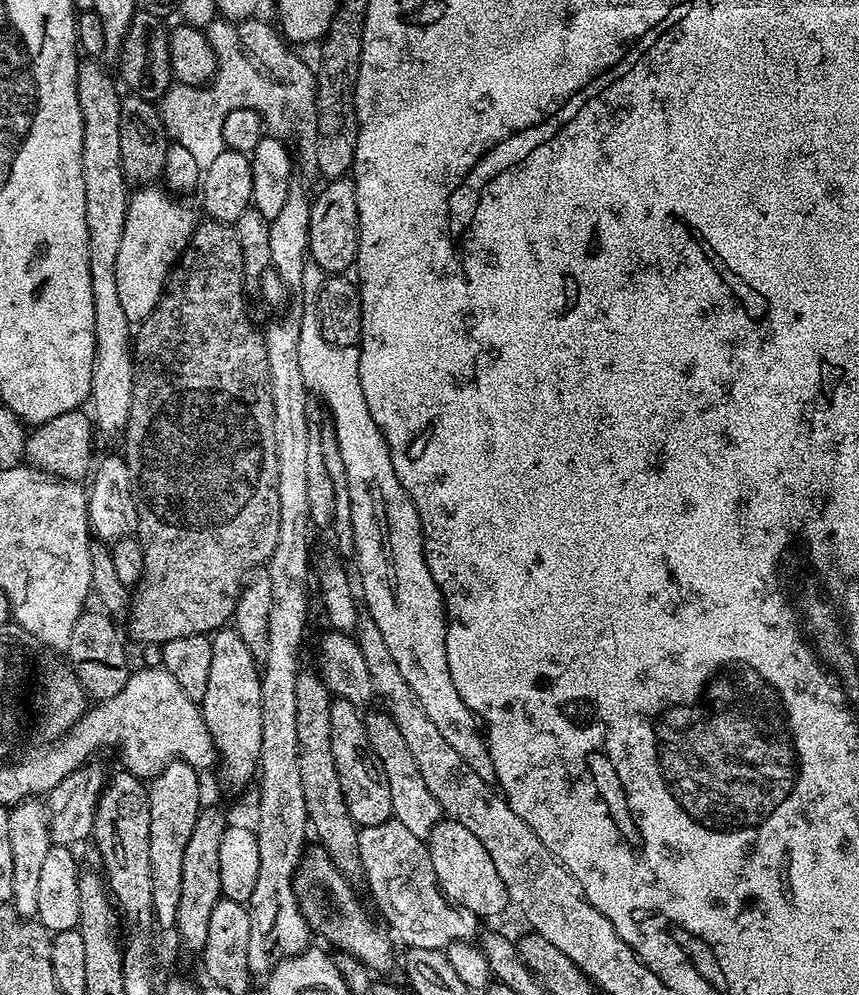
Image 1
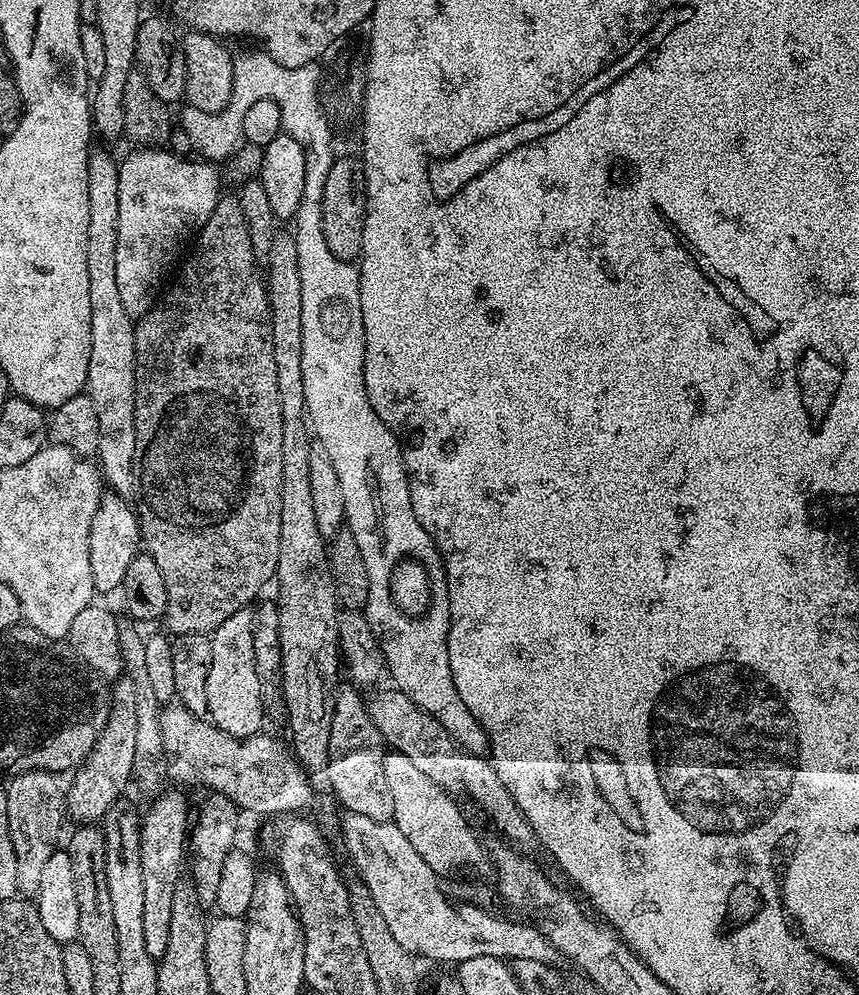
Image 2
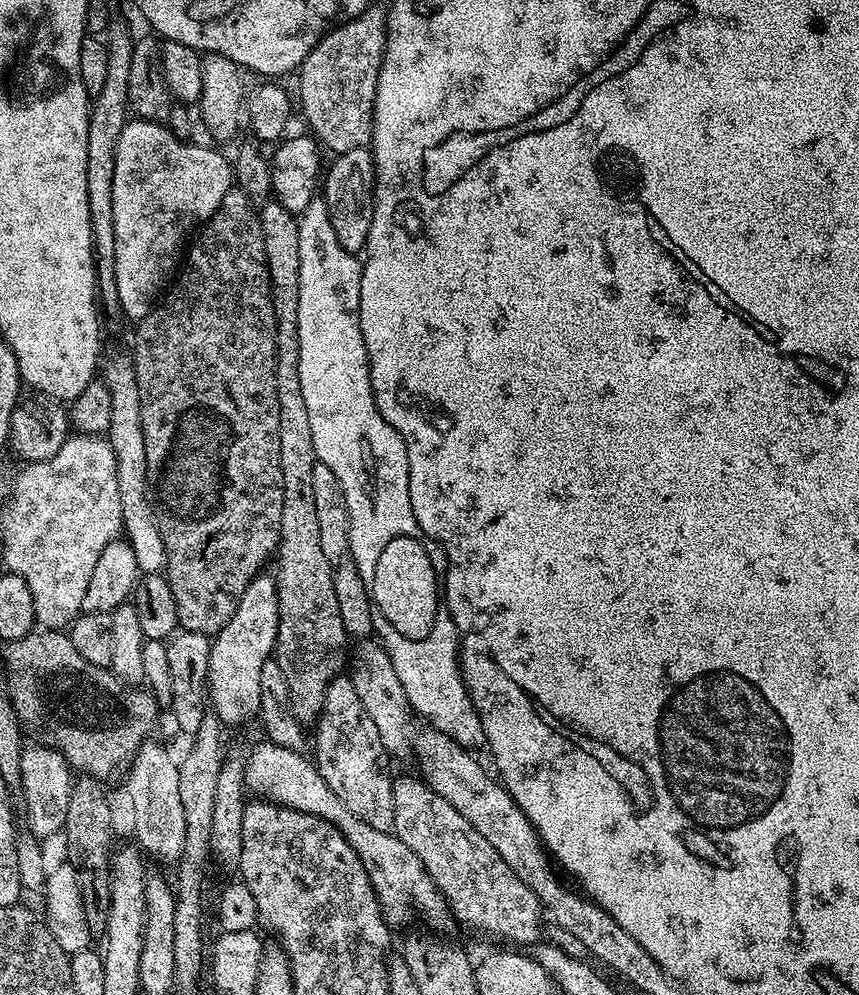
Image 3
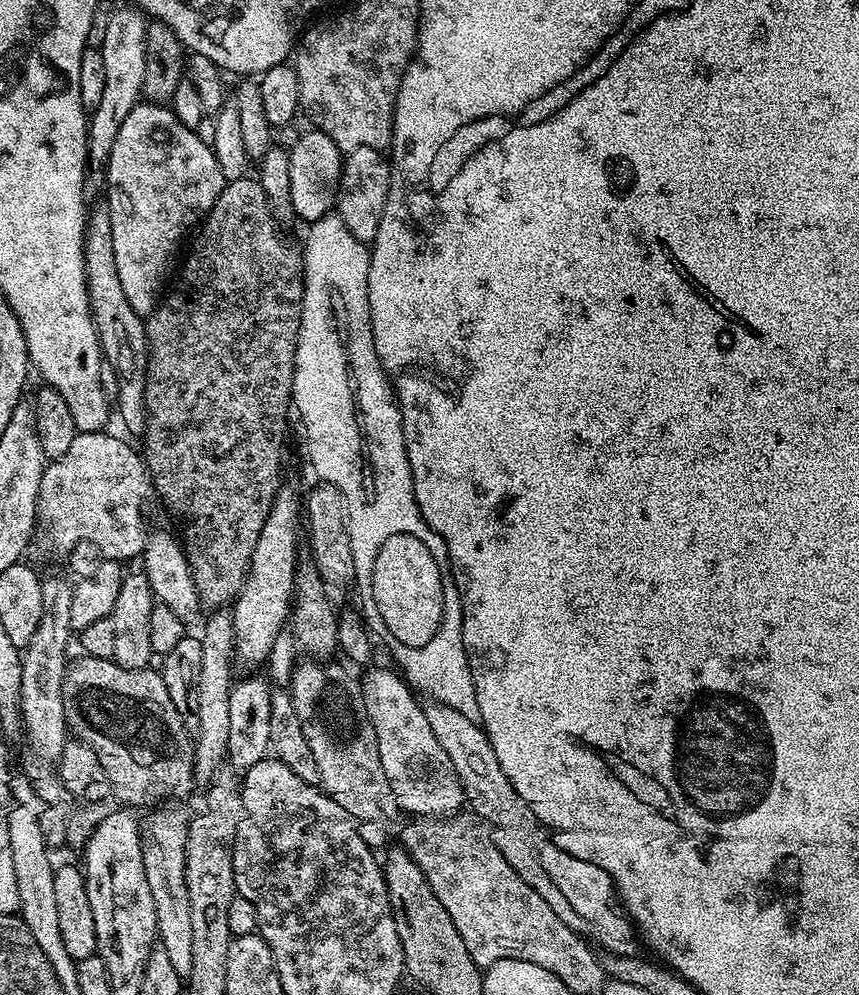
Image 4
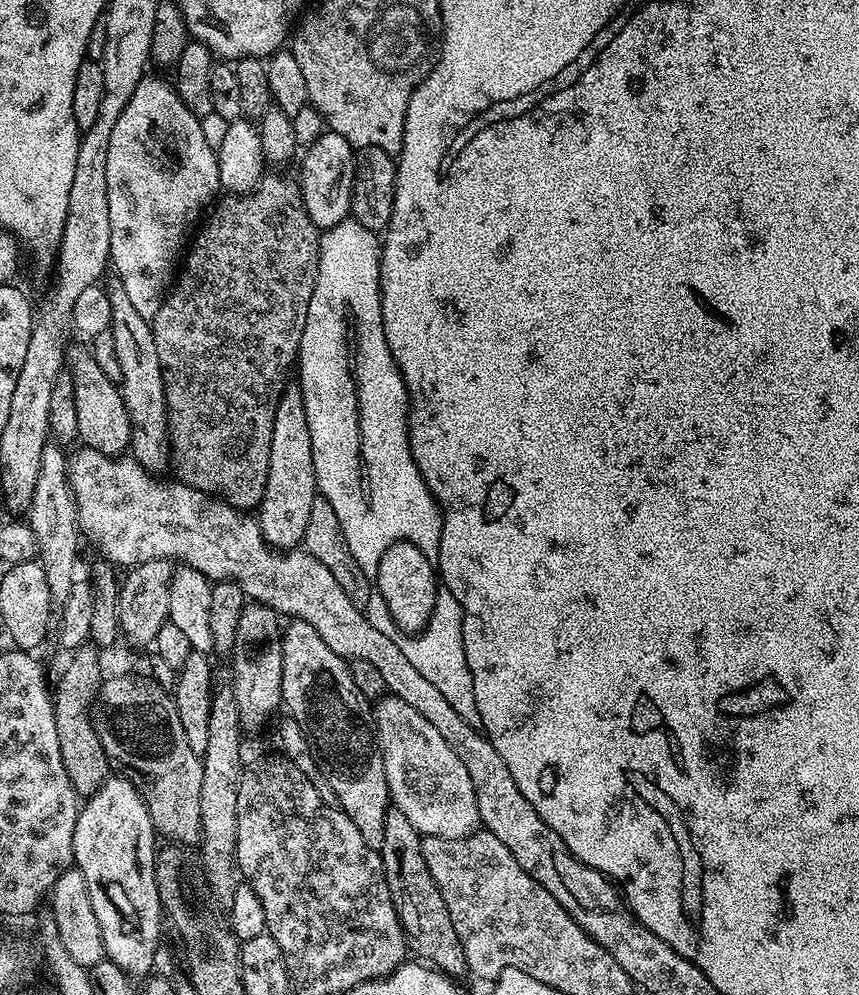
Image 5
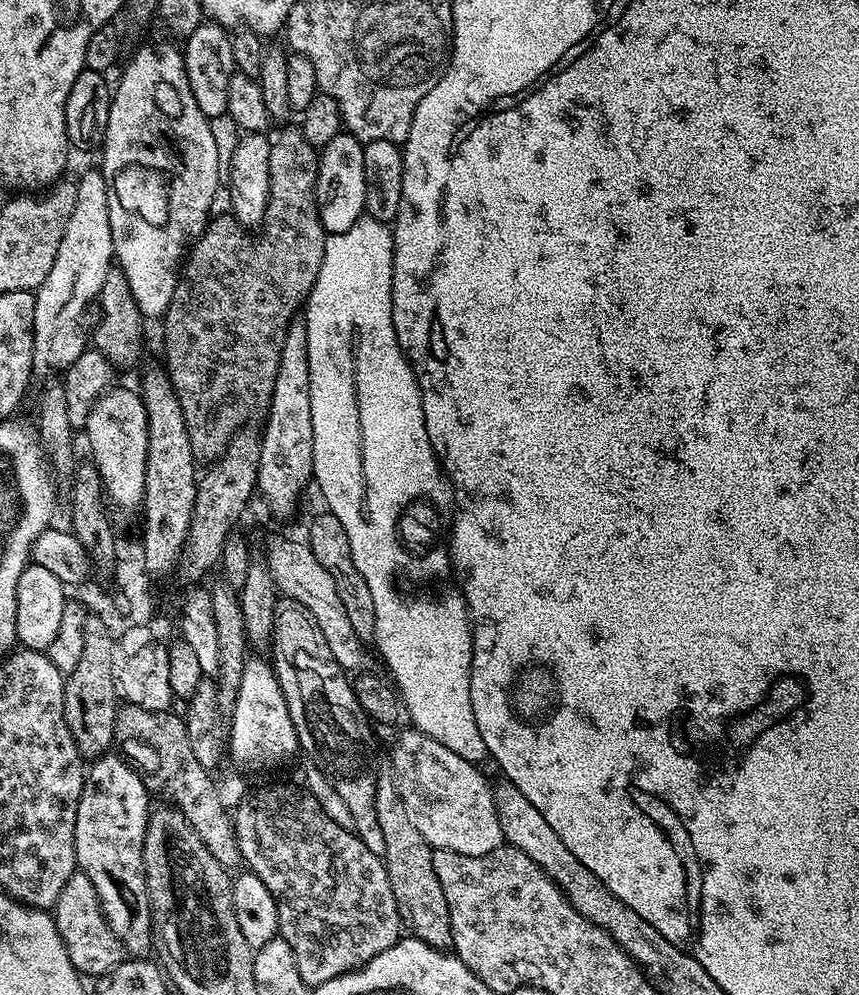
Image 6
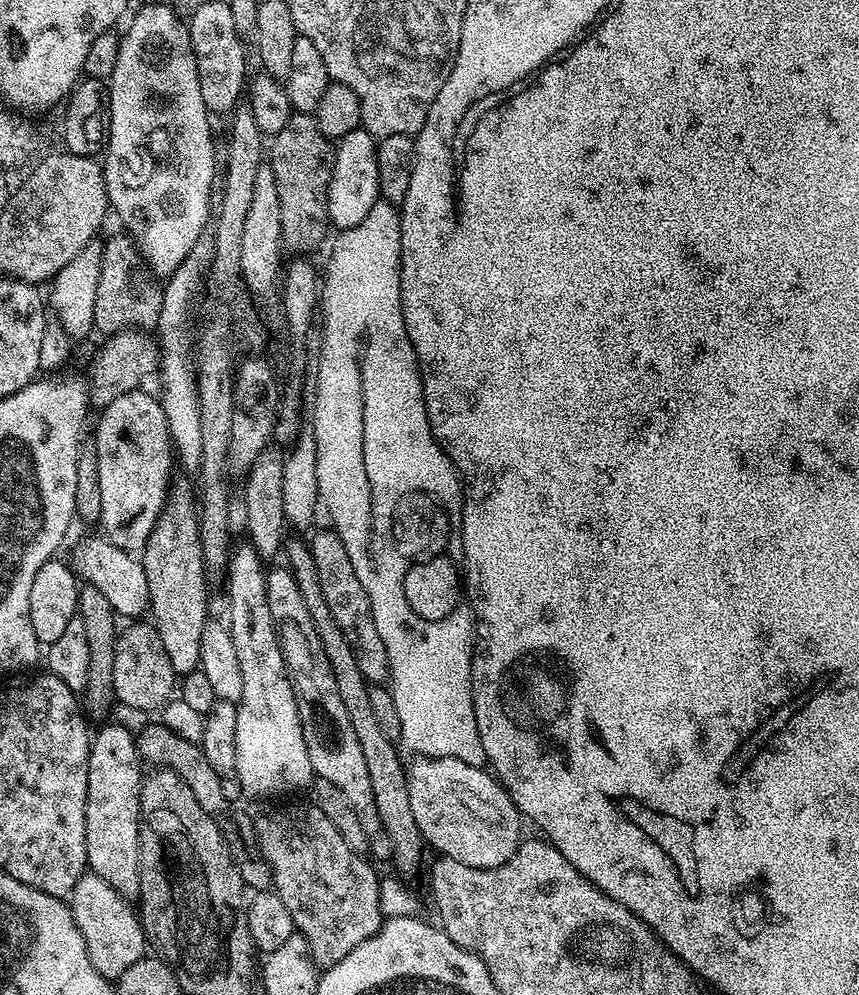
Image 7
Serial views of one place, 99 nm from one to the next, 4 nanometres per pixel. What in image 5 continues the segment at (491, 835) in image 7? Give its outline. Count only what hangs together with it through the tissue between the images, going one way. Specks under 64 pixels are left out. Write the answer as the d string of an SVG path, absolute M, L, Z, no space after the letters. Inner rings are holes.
M391 694L381 696L374 704L374 727L376 743L380 746L382 762L386 770L386 786L388 787L391 803L398 810L402 810L402 814L406 814L406 818L410 818L410 826L418 829L421 837L437 836L438 838L454 838L457 840L458 838L471 836L473 832L481 827L480 815L478 814L478 798L474 798L474 782L470 782L470 773L466 771L466 766L462 766L458 754L454 754L454 750L450 750L450 746L446 746L446 738L442 738L442 734L438 734L438 730L434 730L434 726L430 726L430 722L426 722L426 718L422 718L422 714L418 714L418 710L414 710L414 706L410 706L410 702L402 702L402 698Z

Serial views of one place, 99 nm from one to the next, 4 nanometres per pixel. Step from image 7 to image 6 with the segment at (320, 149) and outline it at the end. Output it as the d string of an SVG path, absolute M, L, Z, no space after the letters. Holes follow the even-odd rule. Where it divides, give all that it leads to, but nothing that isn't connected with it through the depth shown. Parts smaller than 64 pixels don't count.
M281 127L280 133L271 137L270 194L262 227L253 235L231 214L220 216L217 220L216 217L209 219L204 235L187 253L174 298L170 298L170 306L162 317L163 363L168 381L182 406L182 418L186 418L190 446L201 461L219 460L232 435L245 427L259 408L260 411L267 409L268 399L274 390L274 378L278 374L278 357L282 354L286 330L305 307L308 292L318 278L318 270L322 270L326 233L320 224L316 205L320 158L318 150L306 140L303 131L292 127Z

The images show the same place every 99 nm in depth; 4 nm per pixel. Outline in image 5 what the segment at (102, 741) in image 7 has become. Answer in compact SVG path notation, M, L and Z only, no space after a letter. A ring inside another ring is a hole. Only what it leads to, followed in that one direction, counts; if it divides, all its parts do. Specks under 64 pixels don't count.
M109 775L100 789L83 801L70 840L72 856L76 859L73 860L75 867L80 868L86 878L86 890L90 890L90 906L94 906L94 918L98 918L98 926L102 926L106 959L114 962L114 966L118 966L118 970L127 976L141 978L140 976L147 977L153 971L151 968L156 964L156 951L160 948L162 909L156 885L158 833L135 784L131 779L120 776Z

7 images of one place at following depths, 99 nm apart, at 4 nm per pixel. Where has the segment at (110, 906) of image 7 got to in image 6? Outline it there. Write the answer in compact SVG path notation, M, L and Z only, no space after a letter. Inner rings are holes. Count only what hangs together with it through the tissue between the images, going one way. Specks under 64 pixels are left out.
M77 870L66 882L66 886L62 886L62 894L58 894L58 902L51 909L51 914L56 920L58 934L70 954L70 962L81 977L95 978L106 974L126 958L122 942L116 937L114 930L110 930L102 914L98 890L94 890L94 882L90 882L84 872Z

